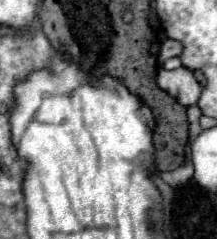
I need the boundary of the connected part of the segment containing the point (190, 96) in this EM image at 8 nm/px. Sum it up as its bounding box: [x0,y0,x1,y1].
[157,67,201,107]

